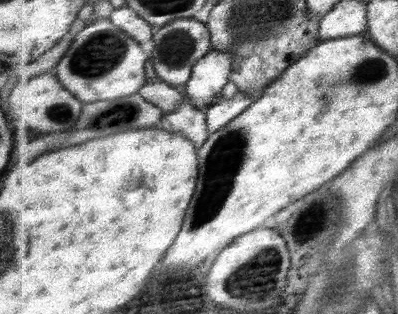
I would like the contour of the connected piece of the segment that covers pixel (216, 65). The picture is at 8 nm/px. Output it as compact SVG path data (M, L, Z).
M213 49L207 58L195 66L194 76L186 84L187 98L195 106L199 105L199 102L210 104L231 82L231 74L232 56Z

